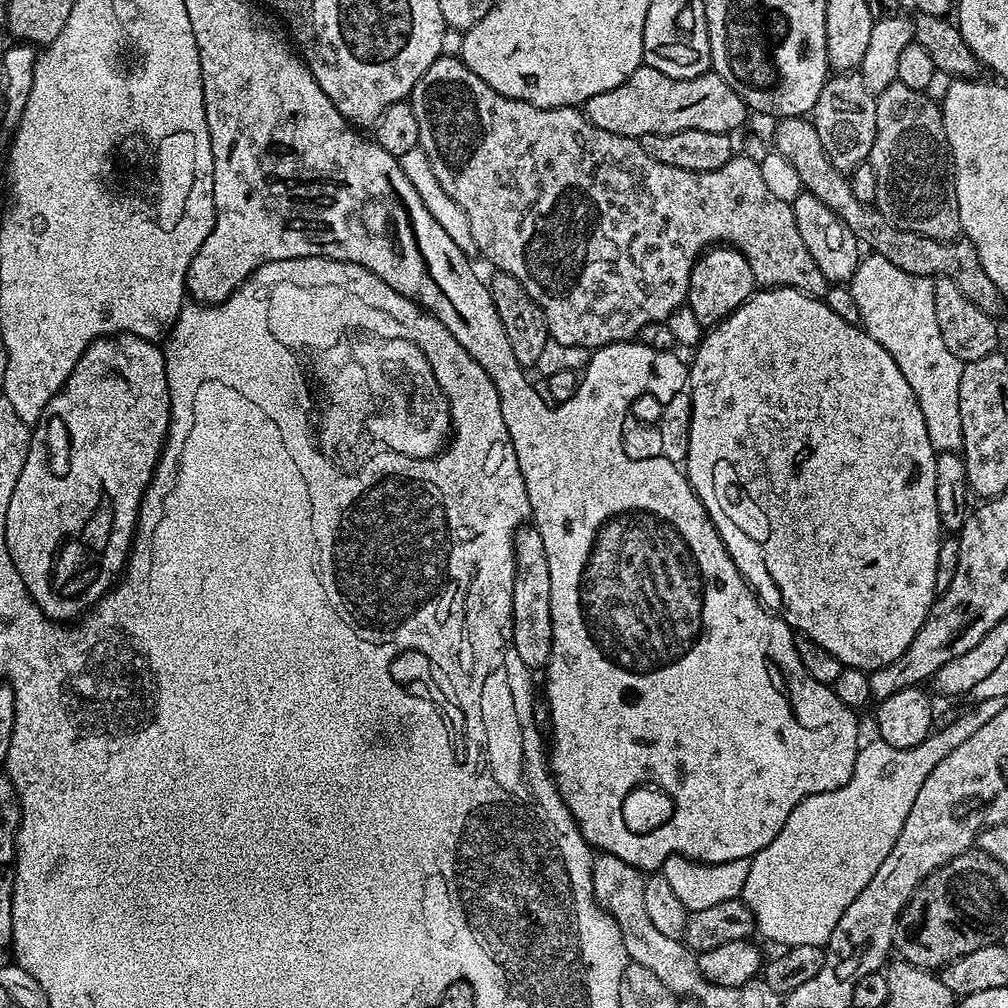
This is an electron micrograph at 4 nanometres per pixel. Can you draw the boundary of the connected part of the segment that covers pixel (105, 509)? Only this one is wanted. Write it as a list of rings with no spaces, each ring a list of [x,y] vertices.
[[[121,332],[110,336],[101,336],[78,358],[70,378],[50,398],[50,402],[40,413],[30,432],[26,466],[22,466],[22,474],[18,478],[18,486],[14,486],[14,494],[10,494],[10,510],[6,510],[6,550],[10,550],[10,558],[22,574],[22,582],[26,590],[34,598],[34,602],[47,616],[57,622],[76,622],[81,619],[110,589],[121,579],[128,563],[128,554],[132,550],[132,537],[136,534],[136,519],[140,514],[140,503],[148,483],[156,473],[156,463],[160,460],[160,452],[164,441],[168,438],[170,426],[170,386],[167,382],[164,350],[159,343],[135,336],[129,332]]]

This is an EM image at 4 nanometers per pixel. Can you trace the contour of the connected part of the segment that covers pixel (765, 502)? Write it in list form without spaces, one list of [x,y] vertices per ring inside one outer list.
[[[789,287],[764,288],[753,292],[746,303],[738,306],[738,310],[730,313],[720,324],[711,325],[703,333],[703,340],[695,346],[694,354],[696,354],[696,357],[690,360],[687,382],[690,392],[692,388],[692,417],[688,420],[688,457],[682,460],[682,467],[688,477],[690,486],[698,494],[702,506],[708,511],[712,524],[718,530],[718,534],[728,551],[728,557],[732,559],[734,566],[738,566],[742,578],[748,583],[748,587],[755,592],[756,599],[767,611],[778,614],[781,620],[788,623],[793,633],[799,634],[801,637],[808,637],[818,646],[822,646],[824,651],[829,651],[844,666],[861,668],[864,672],[871,674],[882,666],[894,662],[894,658],[898,658],[898,654],[905,652],[910,646],[910,642],[914,642],[918,630],[922,630],[922,622],[926,622],[932,604],[936,601],[938,595],[936,591],[938,550],[942,539],[942,529],[938,518],[938,502],[934,490],[934,462],[938,453],[930,442],[930,434],[926,430],[926,422],[922,418],[922,406],[918,406],[918,398],[914,398],[914,390],[910,390],[910,382],[906,382],[902,370],[898,370],[898,362],[894,362],[891,354],[881,344],[874,342],[874,338],[870,338],[870,334],[864,331],[863,327],[838,318],[838,314],[834,314],[834,310],[830,310],[830,306],[825,304],[823,299],[808,296],[805,292],[799,292],[797,288]]]

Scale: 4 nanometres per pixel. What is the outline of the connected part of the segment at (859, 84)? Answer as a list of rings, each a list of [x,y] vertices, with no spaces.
[[[855,72],[833,75],[822,86],[822,94],[818,94],[818,102],[814,102],[810,113],[818,130],[818,138],[822,138],[822,150],[826,150],[826,158],[834,162],[839,172],[851,174],[859,164],[865,163],[874,146],[876,133],[876,96],[866,90],[866,82]]]

